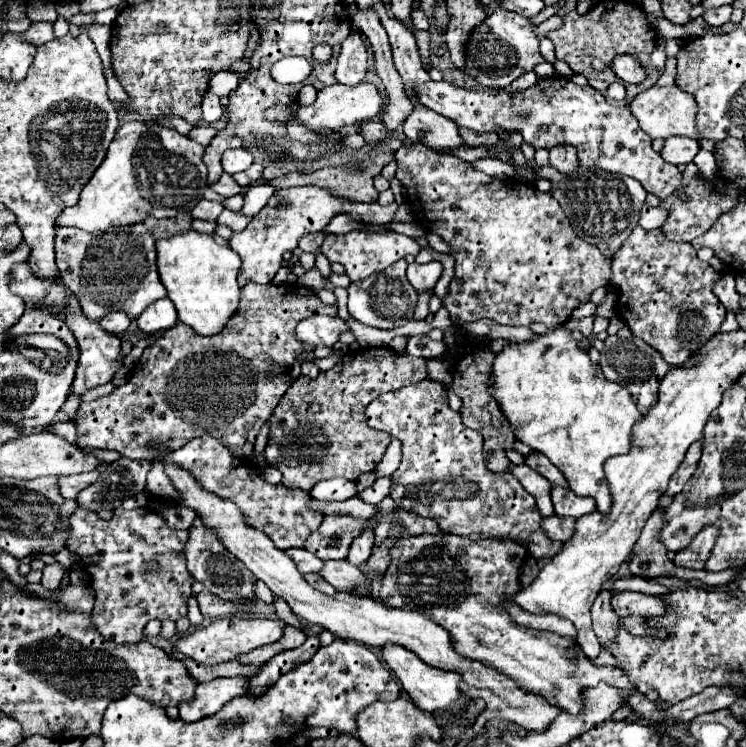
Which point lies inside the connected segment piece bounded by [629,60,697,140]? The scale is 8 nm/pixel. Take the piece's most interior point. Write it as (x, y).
(664, 110)

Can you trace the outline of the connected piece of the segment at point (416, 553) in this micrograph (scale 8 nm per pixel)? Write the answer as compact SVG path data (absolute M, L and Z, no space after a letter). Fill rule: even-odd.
M437 532L401 536L389 554L391 562L381 586L381 598L391 606L429 616L429 620L437 622L453 636L453 644L457 644L457 652L463 656L501 668L507 676L517 680L521 688L539 696L553 696L553 700L569 712L577 712L581 688L593 688L601 680L617 688L631 688L629 680L625 680L617 668L593 666L579 646L571 644L569 652L565 652L569 640L513 622L503 602L521 588L519 572L529 556L523 544L495 538L471 542L455 534ZM577 674L583 680L577 680ZM553 688L559 692L553 692Z

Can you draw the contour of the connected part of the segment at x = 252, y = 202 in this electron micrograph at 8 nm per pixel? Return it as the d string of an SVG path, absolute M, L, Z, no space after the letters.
M270 185L251 186L245 194L245 204L241 212L245 216L255 216L265 206L269 198L274 194L275 189Z

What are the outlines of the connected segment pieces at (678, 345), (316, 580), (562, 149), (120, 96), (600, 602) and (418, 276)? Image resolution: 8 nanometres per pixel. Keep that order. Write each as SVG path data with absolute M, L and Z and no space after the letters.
M635 226L623 246L615 252L611 266L613 274L609 286L617 290L617 314L637 338L653 346L671 366L683 364L697 354L709 336L717 334L721 322L725 320L725 308L721 308L717 296L713 294L713 286L721 280L721 272L713 270L707 262L699 262L697 250L691 244L667 240L659 228L645 232L641 226Z
M305 574L305 580L307 580L313 588L317 588L319 592L323 592L323 594L335 594L335 588L329 586L319 574Z
M561 144L557 148L551 148L549 156L551 156L551 166L557 168L561 174L569 174L579 166L575 148L567 148L565 144Z
M104 68L104 74L107 80L108 96L110 100L114 102L128 102L128 95L121 86L121 83L115 77L113 69Z
M601 590L597 600L593 602L593 608L591 608L593 630L597 632L597 638L603 646L615 640L615 628L619 622L617 614L613 614L613 610L611 610L609 600L611 600L611 594L607 590Z
M411 262L409 268L407 268L407 280L411 282L411 286L415 290L421 290L421 288L433 288L435 282L439 280L441 276L441 262L429 262L429 264L417 264L417 262Z

